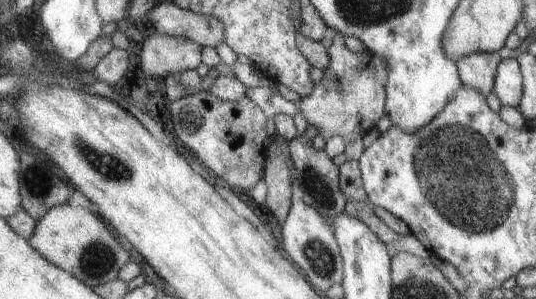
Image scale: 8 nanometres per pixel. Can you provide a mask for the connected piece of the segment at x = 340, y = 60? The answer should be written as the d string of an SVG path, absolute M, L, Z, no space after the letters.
M330 31L330 36L333 43L327 49L329 65L323 69L323 79L316 83L309 96L301 97L298 102L290 101L279 92L263 86L247 86L245 96L259 104L265 115L271 115L272 118L293 118L296 113L301 113L325 141L339 136L345 143L349 143L355 139L363 139L386 114L385 89L390 72L387 71L387 63L381 55L367 49L362 53L351 52L345 45L345 35L341 35L339 31Z

